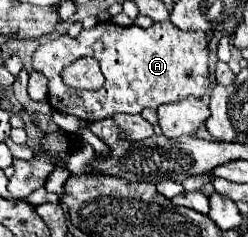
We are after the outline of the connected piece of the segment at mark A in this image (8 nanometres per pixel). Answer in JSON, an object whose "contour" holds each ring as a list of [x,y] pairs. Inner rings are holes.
{"contour":[[[170,20],[156,22],[150,28],[98,22],[94,28],[82,30],[78,38],[64,34],[58,40],[40,44],[34,52],[34,70],[40,70],[48,78],[48,102],[54,110],[74,114],[86,122],[96,122],[116,112],[140,114],[144,108],[156,110],[160,104],[178,102],[188,96],[202,98],[210,86],[208,56],[206,32],[182,32],[174,28]],[[82,56],[92,56],[100,62],[106,78],[102,88],[76,90],[62,82],[62,68]]]}

